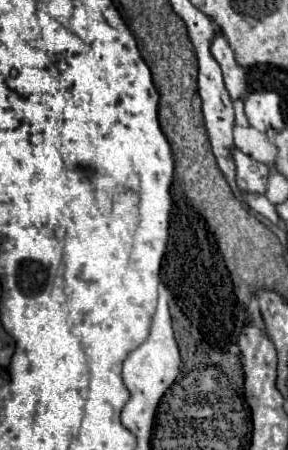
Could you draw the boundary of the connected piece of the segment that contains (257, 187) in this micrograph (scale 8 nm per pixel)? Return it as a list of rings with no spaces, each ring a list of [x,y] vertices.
[[[233,149],[233,159],[237,165],[237,185],[243,193],[259,193],[263,195],[267,191],[267,179],[269,179],[269,169],[245,155],[239,149]]]

